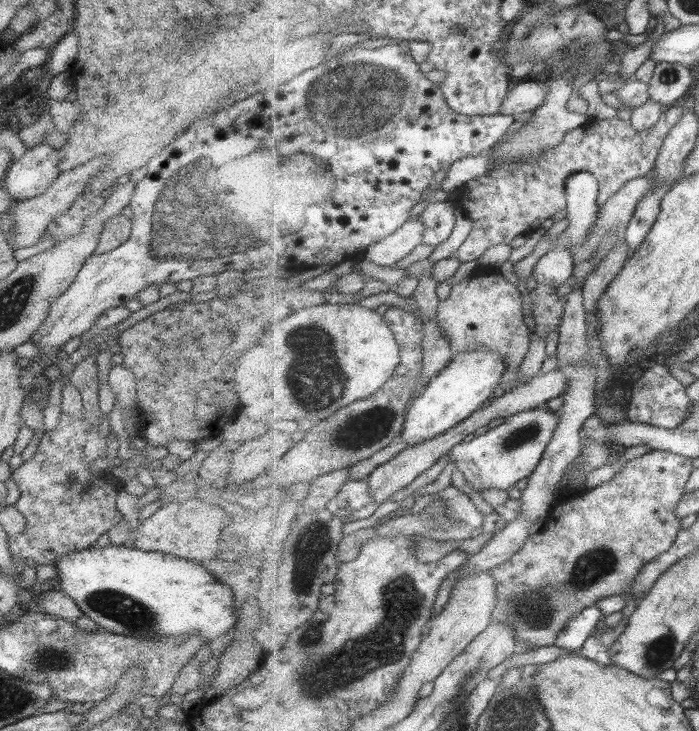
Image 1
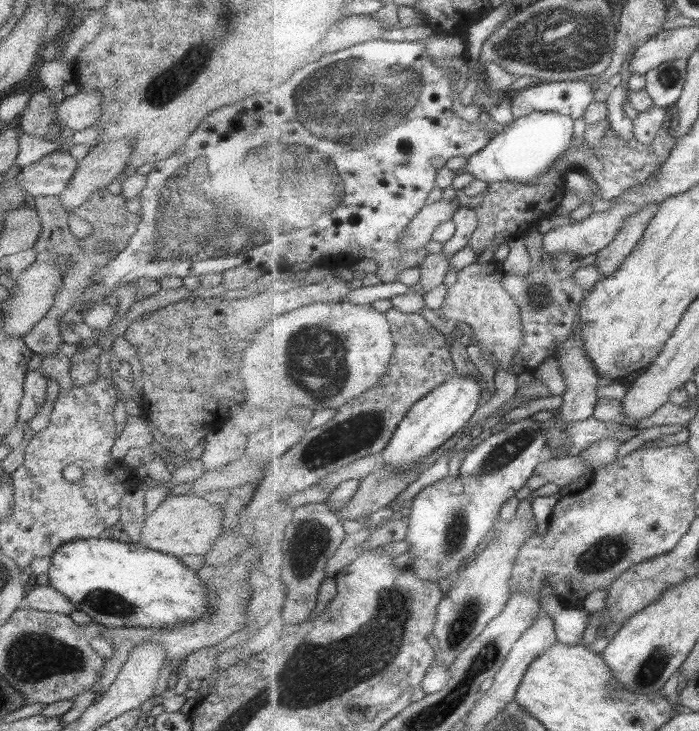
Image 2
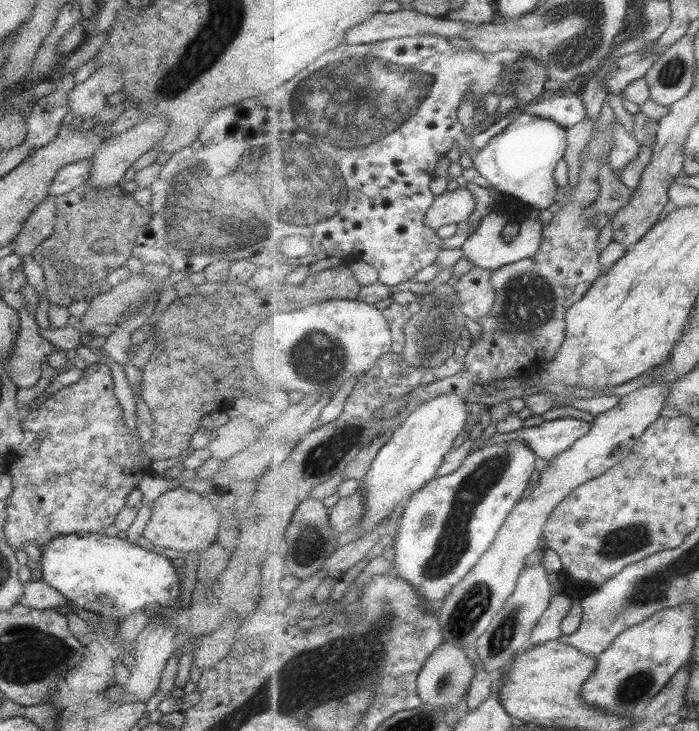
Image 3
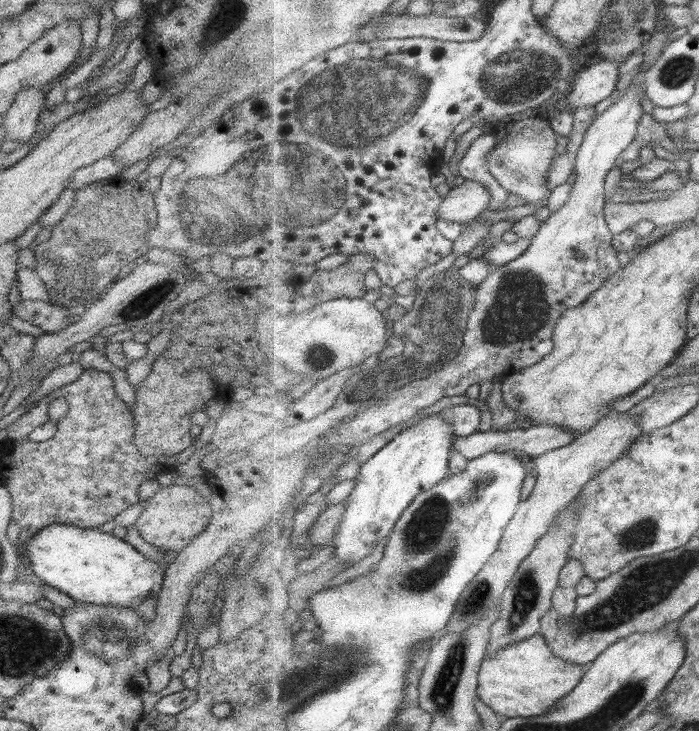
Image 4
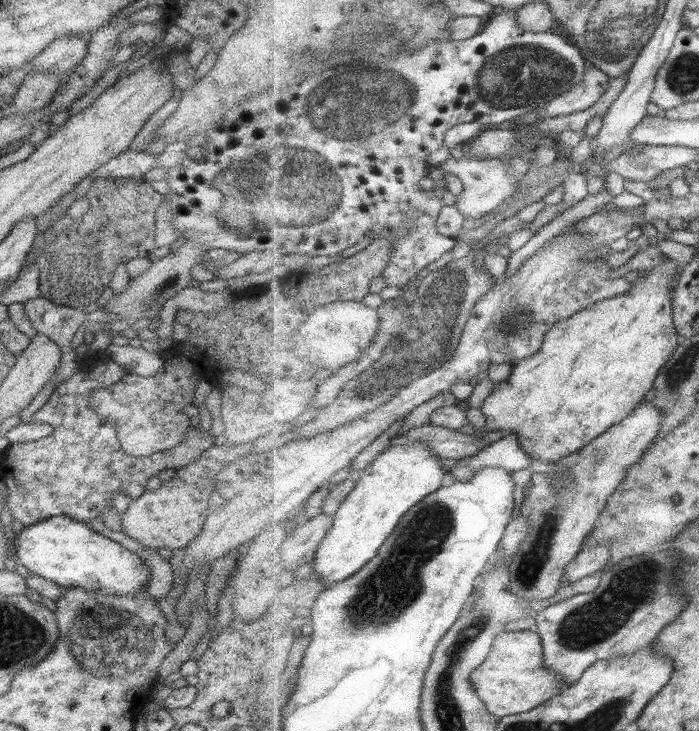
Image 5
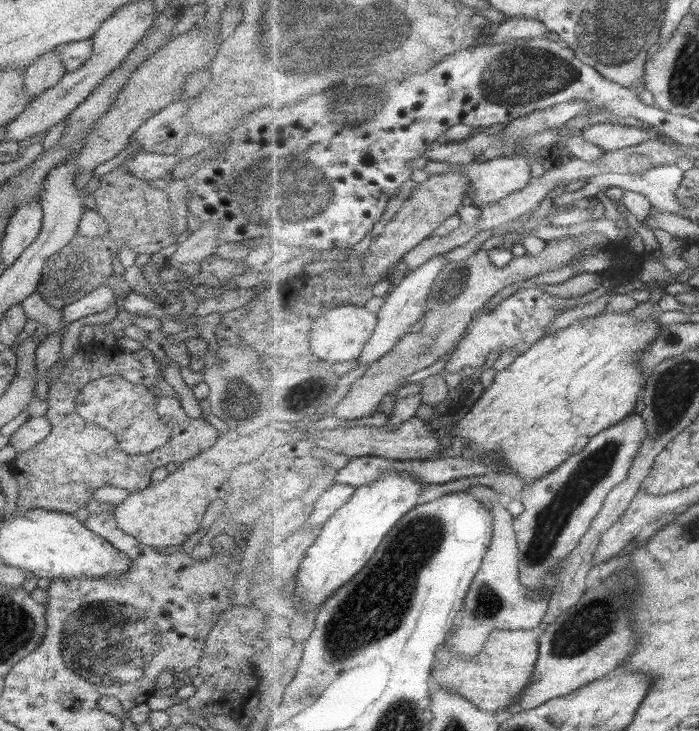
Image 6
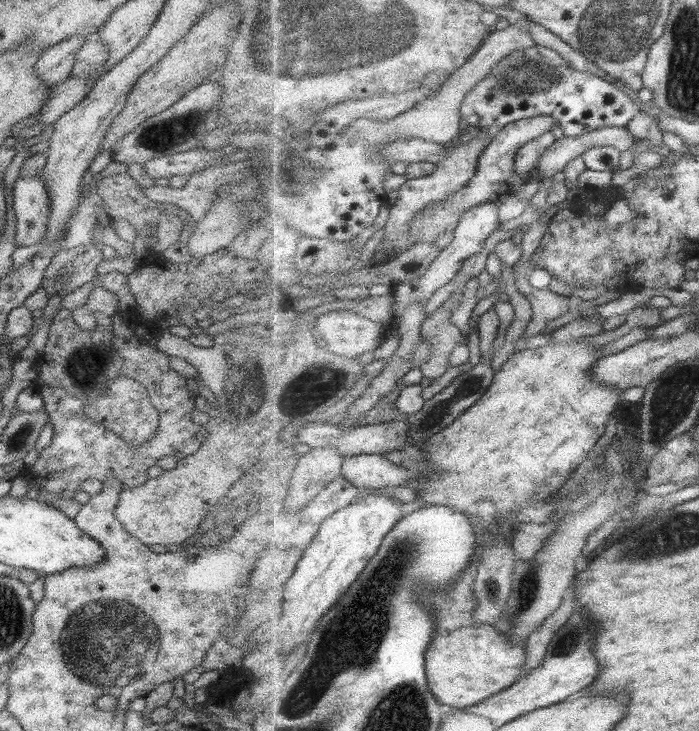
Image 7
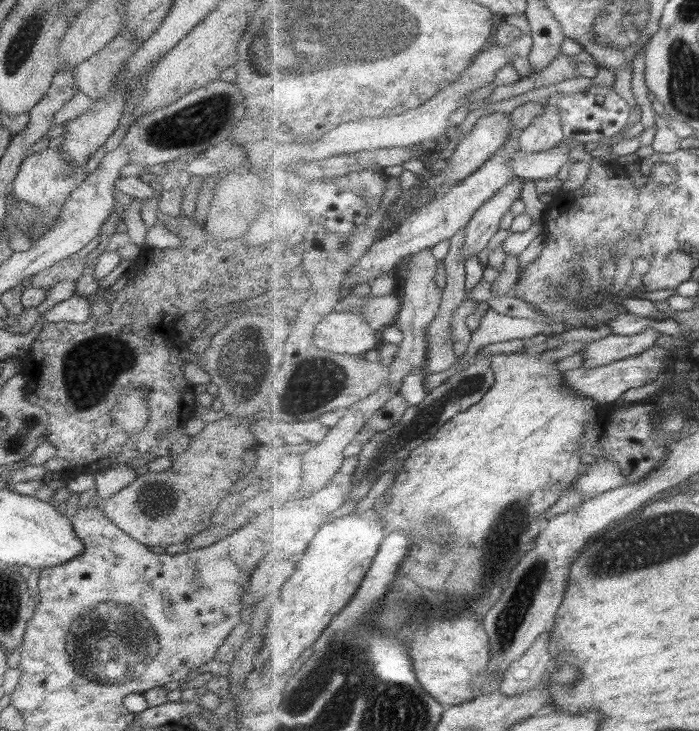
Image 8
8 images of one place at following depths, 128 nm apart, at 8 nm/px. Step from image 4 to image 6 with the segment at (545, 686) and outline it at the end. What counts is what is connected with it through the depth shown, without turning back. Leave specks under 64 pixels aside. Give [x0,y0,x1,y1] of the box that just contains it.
[432,629,540,714]

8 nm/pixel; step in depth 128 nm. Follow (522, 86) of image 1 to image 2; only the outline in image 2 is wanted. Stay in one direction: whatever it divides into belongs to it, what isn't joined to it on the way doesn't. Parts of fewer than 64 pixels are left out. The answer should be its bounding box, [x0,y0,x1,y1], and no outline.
[512,80,596,120]

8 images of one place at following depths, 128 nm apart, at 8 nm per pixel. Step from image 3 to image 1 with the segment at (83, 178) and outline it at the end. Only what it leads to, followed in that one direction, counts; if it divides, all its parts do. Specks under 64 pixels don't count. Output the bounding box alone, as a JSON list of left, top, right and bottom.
[1,143,60,201]

